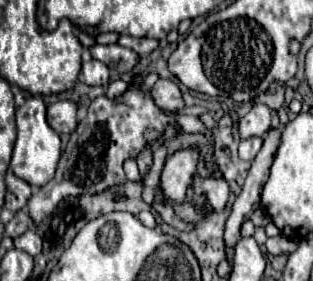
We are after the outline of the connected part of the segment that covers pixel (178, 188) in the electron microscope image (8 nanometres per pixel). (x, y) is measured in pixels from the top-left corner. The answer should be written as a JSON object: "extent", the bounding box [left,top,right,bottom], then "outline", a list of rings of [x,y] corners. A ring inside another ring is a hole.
{"extent":[160,148,200,202],"outline":[[[184,148],[168,158],[160,178],[160,186],[168,200],[174,202],[186,200],[186,192],[192,184],[192,178],[198,172],[198,160],[200,160],[198,148]]]}

